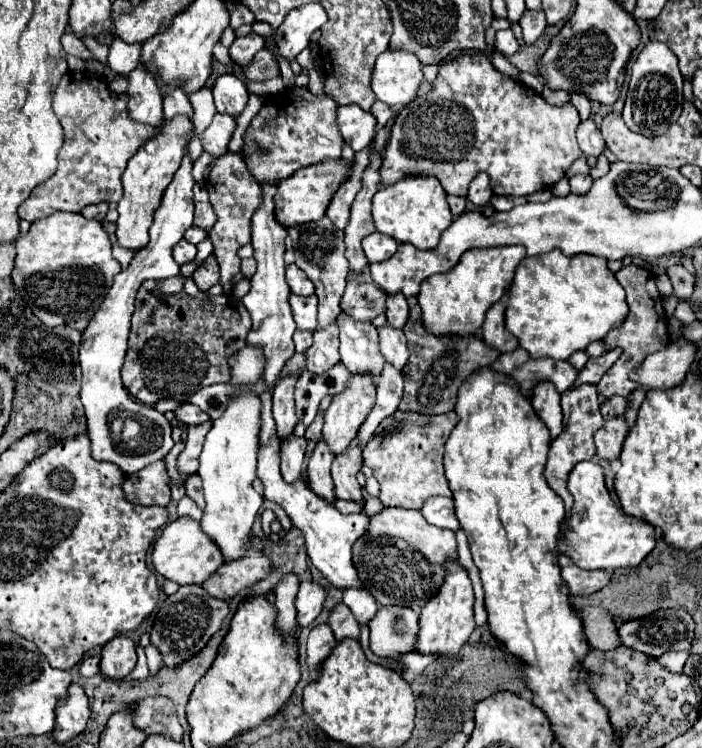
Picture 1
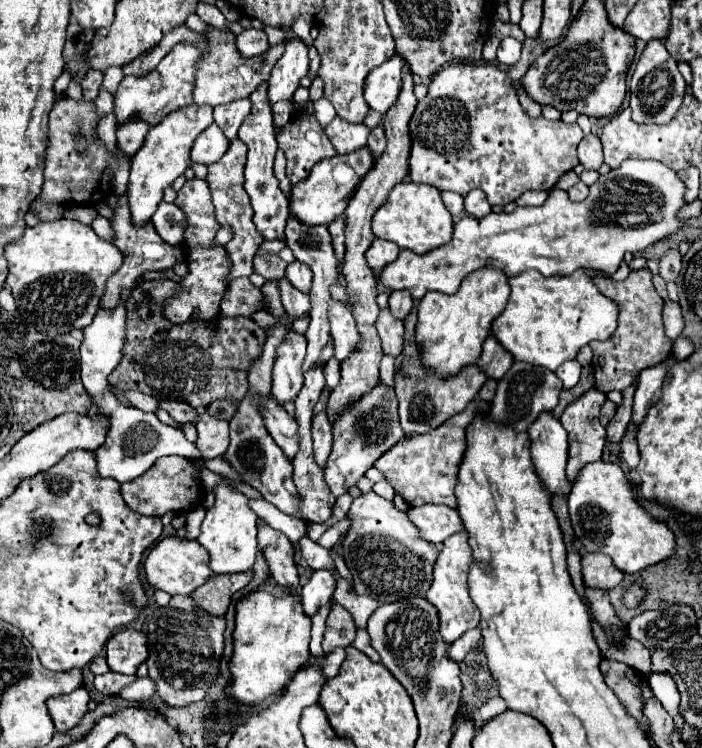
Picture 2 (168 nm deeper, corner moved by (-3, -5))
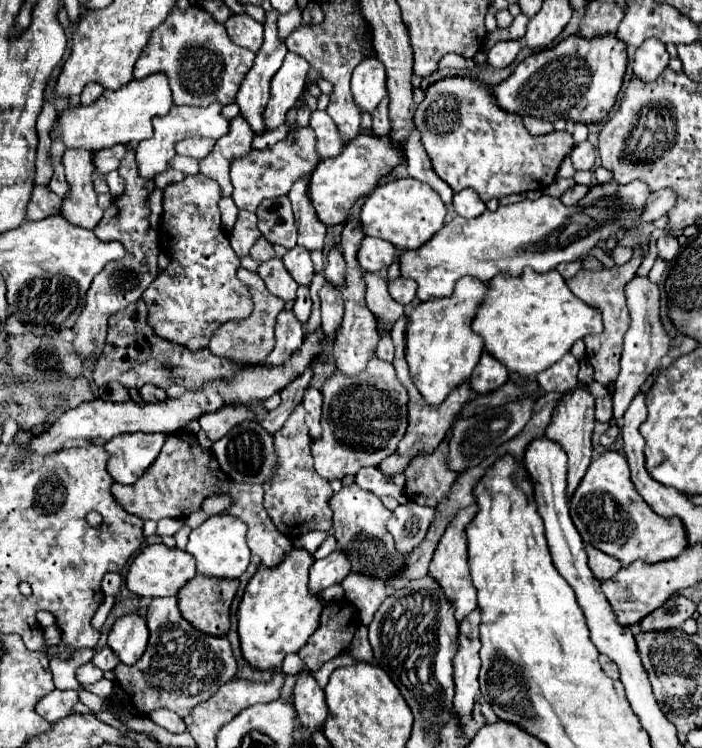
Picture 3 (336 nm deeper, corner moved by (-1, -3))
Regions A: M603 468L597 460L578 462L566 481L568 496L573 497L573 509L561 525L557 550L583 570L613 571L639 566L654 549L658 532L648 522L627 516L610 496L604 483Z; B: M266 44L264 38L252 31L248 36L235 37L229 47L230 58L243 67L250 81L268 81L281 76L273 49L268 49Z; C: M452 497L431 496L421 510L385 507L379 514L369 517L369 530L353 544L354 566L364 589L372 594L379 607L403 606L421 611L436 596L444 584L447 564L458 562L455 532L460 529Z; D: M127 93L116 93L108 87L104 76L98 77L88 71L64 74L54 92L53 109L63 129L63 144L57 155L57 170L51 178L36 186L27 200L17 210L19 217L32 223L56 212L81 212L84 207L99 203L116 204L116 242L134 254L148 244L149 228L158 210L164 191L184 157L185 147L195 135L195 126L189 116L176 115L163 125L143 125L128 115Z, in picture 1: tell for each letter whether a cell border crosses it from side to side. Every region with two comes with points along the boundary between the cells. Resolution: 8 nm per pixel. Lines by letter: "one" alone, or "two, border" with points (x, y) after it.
A: one
B: two, border (266, 46), (260, 49), (251, 61), (243, 67)
C: two, border (419, 510), (421, 515), (430, 524), (450, 529), (454, 533)
D: two, border (163, 125), (157, 134), (150, 137), (127, 160), (120, 177), (122, 195), (117, 203)

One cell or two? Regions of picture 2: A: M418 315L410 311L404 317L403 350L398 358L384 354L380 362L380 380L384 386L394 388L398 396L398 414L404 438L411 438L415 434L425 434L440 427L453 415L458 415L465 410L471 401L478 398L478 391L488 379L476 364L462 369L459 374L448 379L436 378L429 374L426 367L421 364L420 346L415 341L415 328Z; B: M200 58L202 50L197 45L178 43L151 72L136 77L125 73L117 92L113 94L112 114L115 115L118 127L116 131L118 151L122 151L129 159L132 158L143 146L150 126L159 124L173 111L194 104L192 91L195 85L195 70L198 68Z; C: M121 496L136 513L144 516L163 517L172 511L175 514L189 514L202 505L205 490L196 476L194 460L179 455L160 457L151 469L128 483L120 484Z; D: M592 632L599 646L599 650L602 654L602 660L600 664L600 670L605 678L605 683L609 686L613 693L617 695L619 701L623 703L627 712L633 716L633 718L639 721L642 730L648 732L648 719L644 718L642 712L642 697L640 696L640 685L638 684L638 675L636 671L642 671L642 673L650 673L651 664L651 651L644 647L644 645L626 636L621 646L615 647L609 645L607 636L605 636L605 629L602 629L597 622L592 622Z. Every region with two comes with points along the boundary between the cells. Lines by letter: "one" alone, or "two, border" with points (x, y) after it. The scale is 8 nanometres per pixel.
A: two, border (397, 359), (393, 363), (394, 387)
B: two, border (150, 125), (134, 117), (118, 127)
C: one
D: two, border (602, 658), (606, 657), (625, 662), (636, 670)

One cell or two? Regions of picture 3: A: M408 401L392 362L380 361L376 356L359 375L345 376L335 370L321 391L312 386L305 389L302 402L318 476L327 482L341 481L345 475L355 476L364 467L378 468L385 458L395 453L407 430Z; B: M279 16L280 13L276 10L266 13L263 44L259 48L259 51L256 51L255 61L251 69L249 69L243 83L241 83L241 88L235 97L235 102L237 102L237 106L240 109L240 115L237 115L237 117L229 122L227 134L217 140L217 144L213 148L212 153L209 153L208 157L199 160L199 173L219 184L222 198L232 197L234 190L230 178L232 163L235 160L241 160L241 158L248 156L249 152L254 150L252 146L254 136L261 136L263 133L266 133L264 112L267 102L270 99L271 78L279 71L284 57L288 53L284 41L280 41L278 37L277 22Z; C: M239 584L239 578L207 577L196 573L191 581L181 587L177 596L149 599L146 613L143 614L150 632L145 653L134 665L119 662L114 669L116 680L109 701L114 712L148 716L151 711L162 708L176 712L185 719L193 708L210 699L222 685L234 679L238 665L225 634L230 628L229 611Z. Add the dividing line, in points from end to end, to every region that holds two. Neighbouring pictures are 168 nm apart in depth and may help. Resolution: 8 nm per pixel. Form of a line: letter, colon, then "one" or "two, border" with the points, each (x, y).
A: two, border (321, 391), (320, 424), (322, 431), (316, 439), (312, 440)
B: two, border (240, 115), (248, 125), (254, 135)
C: two, border (176, 596), (177, 606), (181, 614), (195, 628), (207, 633), (224, 634)

